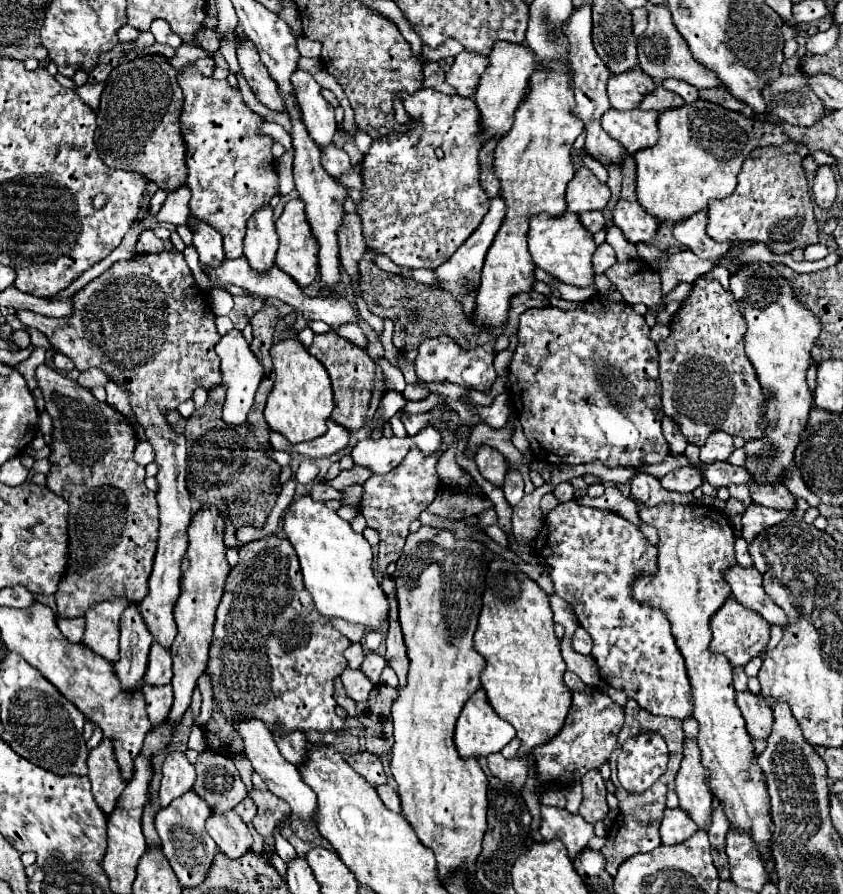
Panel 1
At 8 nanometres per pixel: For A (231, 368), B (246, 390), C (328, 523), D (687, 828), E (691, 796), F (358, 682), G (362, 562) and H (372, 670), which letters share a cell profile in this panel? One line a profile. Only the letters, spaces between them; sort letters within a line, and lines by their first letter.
A B
C G
D
E
F
H

